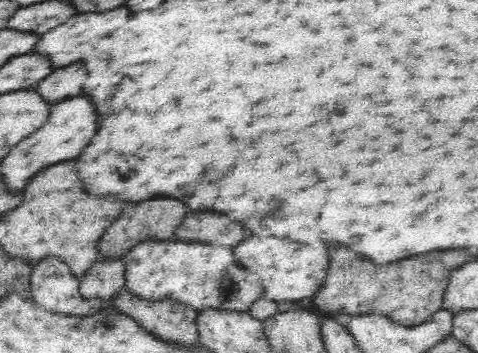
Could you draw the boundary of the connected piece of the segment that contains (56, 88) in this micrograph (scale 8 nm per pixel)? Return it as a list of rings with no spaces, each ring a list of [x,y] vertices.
[[[74,63],[70,67],[54,69],[48,77],[37,83],[35,89],[42,97],[46,97],[48,103],[58,103],[68,97],[78,97],[82,93],[86,77],[88,73],[84,69],[84,63]]]

